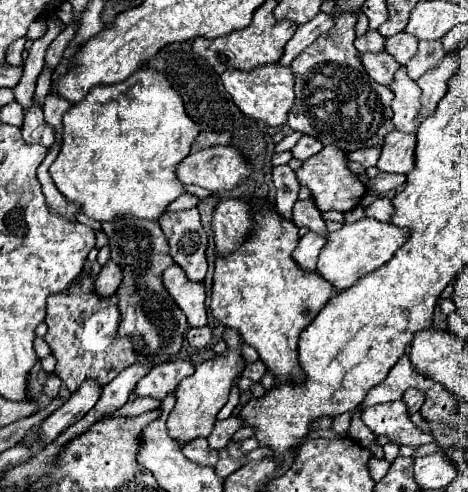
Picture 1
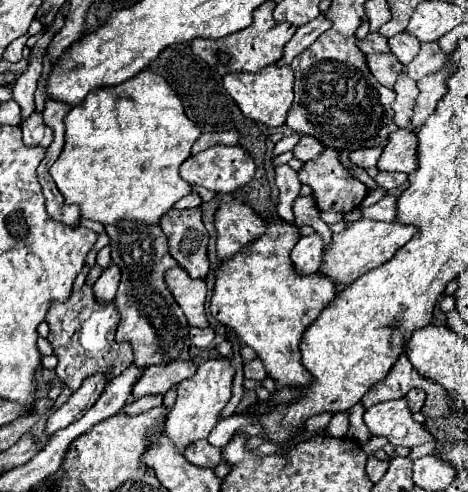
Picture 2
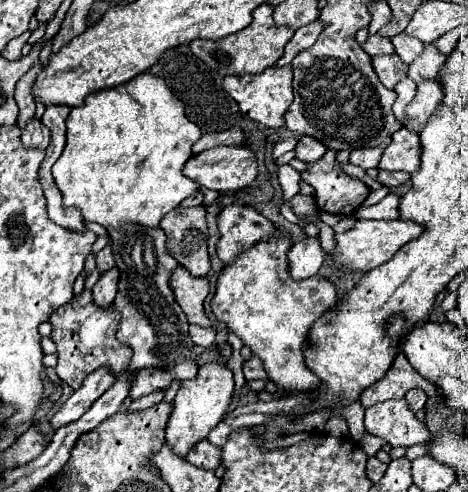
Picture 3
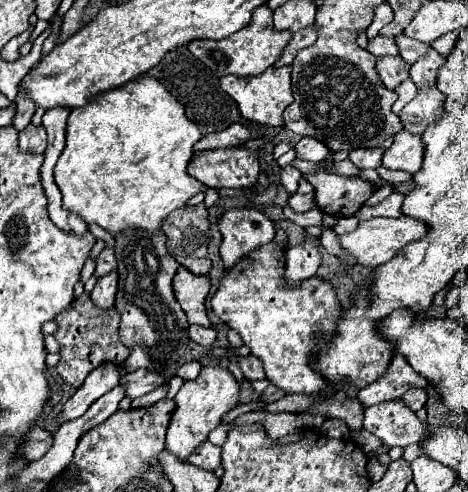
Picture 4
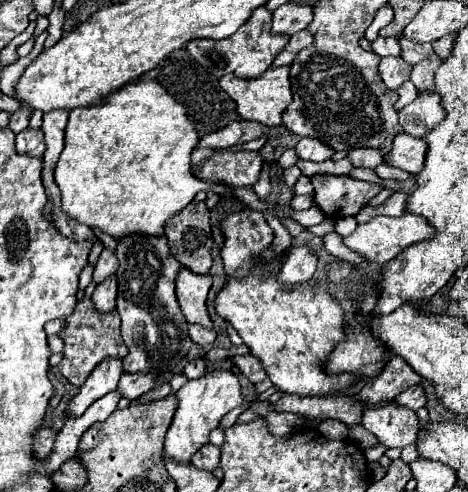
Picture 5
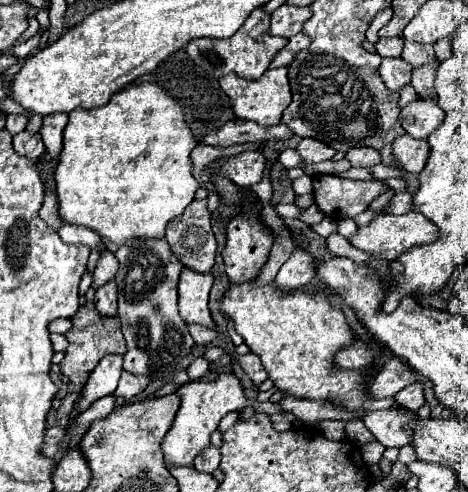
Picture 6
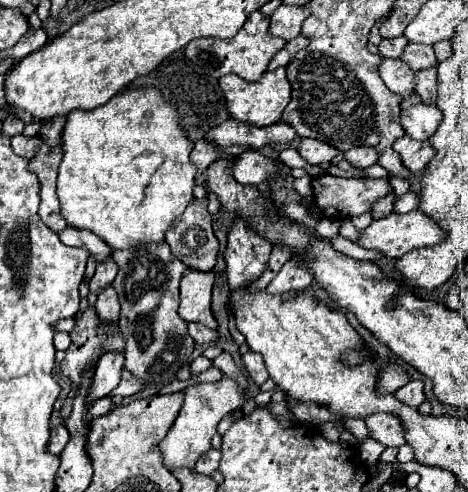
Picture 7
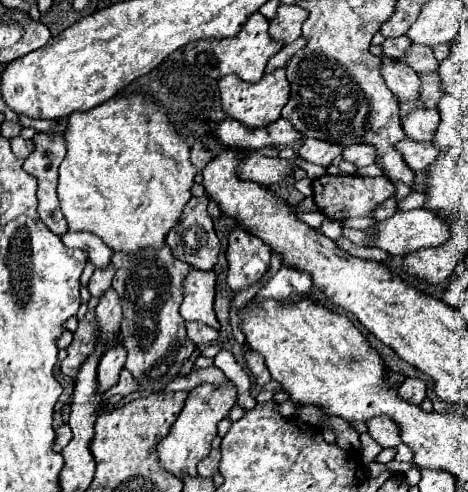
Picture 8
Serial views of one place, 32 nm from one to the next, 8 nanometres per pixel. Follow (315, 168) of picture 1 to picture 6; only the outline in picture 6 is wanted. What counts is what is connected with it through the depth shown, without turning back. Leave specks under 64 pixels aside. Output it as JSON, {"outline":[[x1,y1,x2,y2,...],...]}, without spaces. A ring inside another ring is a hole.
{"outline":[[330,174,312,176,314,202,332,220,354,218,370,206,370,202,386,190,380,180,348,180]]}

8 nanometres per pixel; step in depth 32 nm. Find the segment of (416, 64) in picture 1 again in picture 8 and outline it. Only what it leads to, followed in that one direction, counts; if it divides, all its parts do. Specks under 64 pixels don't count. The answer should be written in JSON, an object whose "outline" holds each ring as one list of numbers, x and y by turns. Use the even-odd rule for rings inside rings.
{"outline":[[436,72,418,74,420,76,420,100,426,108,436,108,436,102,440,100,440,78]]}

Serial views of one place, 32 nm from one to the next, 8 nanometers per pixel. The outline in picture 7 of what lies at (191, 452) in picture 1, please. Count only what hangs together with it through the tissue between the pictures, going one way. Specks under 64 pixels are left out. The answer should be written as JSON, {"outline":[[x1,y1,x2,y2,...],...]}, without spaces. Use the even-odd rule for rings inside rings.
{"outline":[[210,448,204,456,200,456,200,460,196,460,196,472,200,474,212,474,214,470,218,470,218,462,220,462,220,450]]}

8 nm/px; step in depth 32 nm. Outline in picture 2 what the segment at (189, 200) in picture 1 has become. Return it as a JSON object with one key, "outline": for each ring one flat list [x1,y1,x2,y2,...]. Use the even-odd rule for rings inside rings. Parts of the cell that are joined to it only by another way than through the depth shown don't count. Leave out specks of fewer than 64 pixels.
{"outline":[[191,193,182,199,180,199,174,206,174,209,190,209,200,206,202,203,202,199,196,193]]}

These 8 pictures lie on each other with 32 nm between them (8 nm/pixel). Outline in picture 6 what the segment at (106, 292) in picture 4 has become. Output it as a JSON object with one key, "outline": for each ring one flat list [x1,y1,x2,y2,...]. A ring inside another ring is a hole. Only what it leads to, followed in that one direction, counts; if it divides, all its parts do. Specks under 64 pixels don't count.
{"outline":[[110,280,96,290,94,306,102,316,116,316,118,302,116,302,116,282]]}

